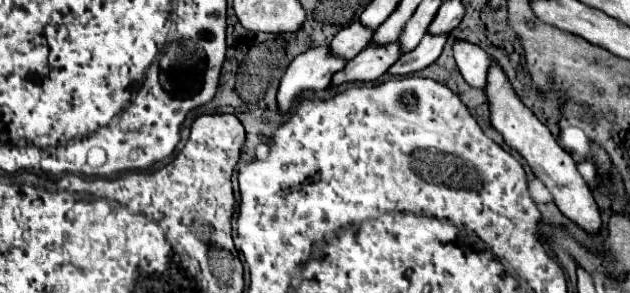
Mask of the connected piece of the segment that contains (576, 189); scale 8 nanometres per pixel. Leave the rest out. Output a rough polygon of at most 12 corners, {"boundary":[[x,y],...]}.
{"boundary":[[493,62],[491,124],[589,234],[599,208],[575,160]]}

